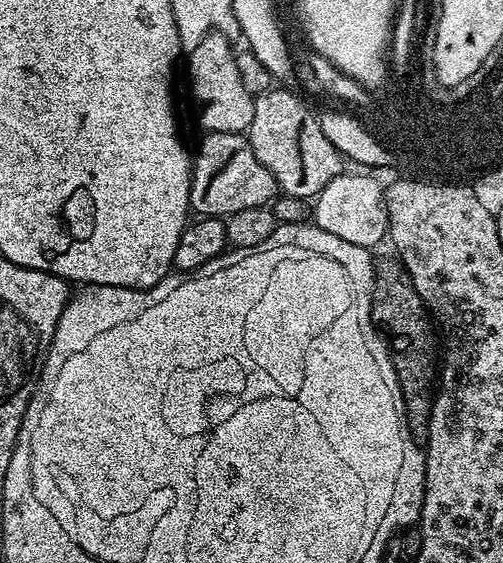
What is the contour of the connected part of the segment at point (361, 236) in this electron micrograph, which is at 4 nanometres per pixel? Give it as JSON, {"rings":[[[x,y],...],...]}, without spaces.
{"rings":[[[343,171],[328,187],[318,192],[313,198],[314,205],[313,224],[317,228],[328,231],[328,235],[336,235],[336,239],[344,239],[344,243],[356,243],[360,247],[373,250],[374,245],[385,242],[388,237],[388,222],[386,220],[386,203],[384,189],[377,185],[365,172],[350,173]]]}

